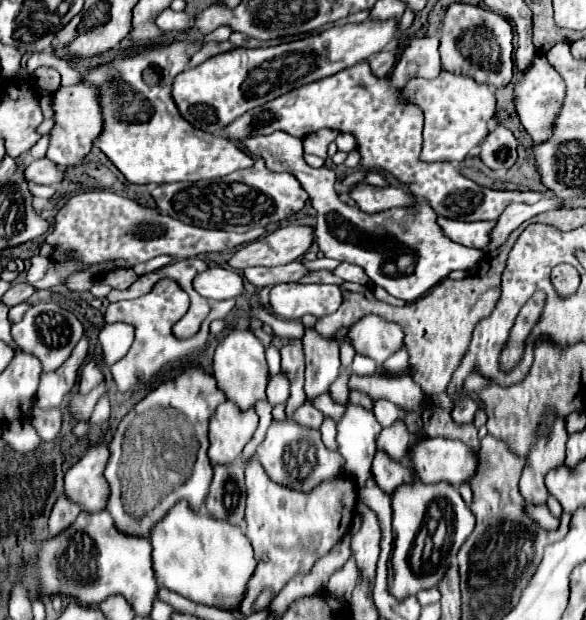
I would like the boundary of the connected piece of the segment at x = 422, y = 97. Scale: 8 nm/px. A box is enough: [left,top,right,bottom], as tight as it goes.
[403,70,495,162]

